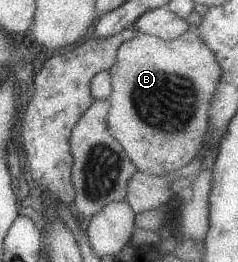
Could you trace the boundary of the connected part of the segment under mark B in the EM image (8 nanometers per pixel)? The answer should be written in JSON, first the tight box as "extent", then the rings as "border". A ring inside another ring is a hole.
{"extent":[106,30,220,176],"border":[[[190,30],[182,33],[182,35],[175,39],[163,41],[158,37],[137,33],[136,37],[124,41],[124,43],[118,47],[114,64],[108,71],[111,78],[111,91],[107,99],[110,107],[108,108],[106,115],[108,133],[110,133],[115,141],[121,146],[121,149],[126,152],[129,161],[134,163],[137,171],[153,176],[161,176],[168,172],[174,172],[187,163],[190,163],[190,161],[196,157],[200,147],[202,147],[202,137],[204,137],[204,133],[206,133],[206,111],[208,105],[210,105],[210,99],[212,99],[212,95],[214,95],[214,89],[216,89],[216,85],[218,85],[218,81],[220,80],[220,67],[215,61],[212,51],[206,47],[204,41],[198,37],[198,34],[193,30]]]}

